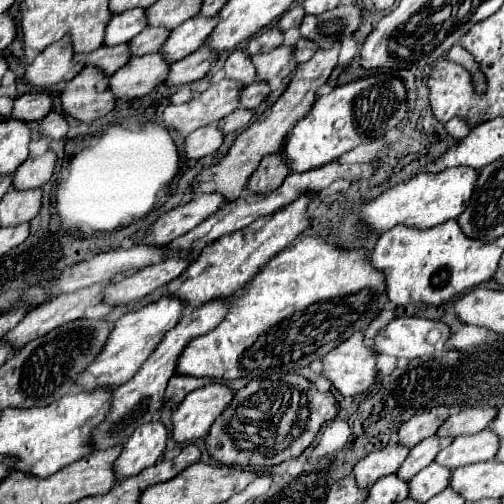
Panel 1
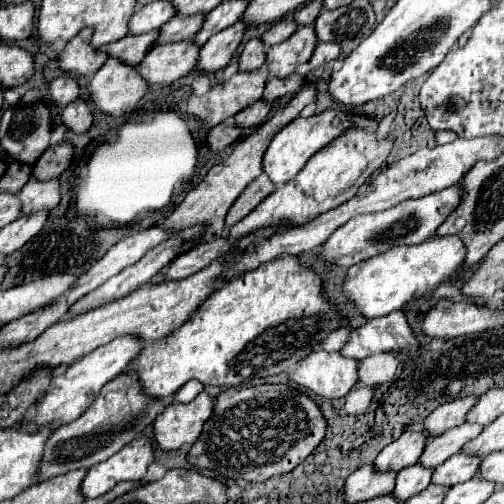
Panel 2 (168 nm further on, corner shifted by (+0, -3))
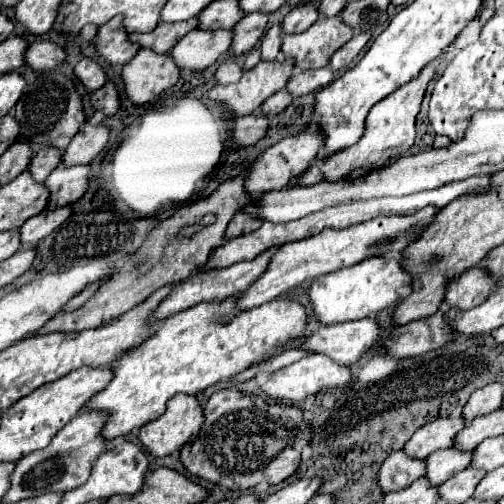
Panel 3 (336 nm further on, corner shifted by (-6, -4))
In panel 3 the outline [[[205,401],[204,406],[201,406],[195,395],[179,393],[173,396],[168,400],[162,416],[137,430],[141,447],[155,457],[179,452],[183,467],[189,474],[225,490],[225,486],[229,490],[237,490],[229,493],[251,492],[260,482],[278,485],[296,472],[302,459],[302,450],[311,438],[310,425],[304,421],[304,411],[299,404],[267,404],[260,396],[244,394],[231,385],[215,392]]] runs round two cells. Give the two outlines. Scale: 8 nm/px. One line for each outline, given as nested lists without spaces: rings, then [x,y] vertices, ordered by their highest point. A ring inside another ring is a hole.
[[[227,385],[225,389],[215,392],[210,398],[208,398],[208,400],[206,399],[205,401],[206,403],[202,407],[204,422],[200,428],[199,435],[196,436],[192,442],[183,445],[179,451],[183,467],[187,472],[189,472],[189,474],[196,476],[201,480],[218,485],[220,488],[225,490],[225,486],[227,486],[229,490],[237,490],[229,493],[241,493],[251,492],[251,489],[257,486],[257,484],[260,484],[260,482],[269,483],[270,485],[281,484],[283,480],[285,481],[296,472],[302,459],[302,450],[304,450],[304,447],[307,447],[307,444],[310,443],[311,438],[310,425],[304,421],[304,411],[302,411],[301,407],[299,407],[299,404],[282,402],[267,404],[267,402],[264,399],[261,399],[260,396],[254,396],[254,394],[248,393],[244,394],[239,390],[235,390],[231,385]]]
[[[176,394],[168,400],[162,416],[137,430],[141,447],[155,457],[165,457],[179,452],[183,445],[192,442],[199,435],[204,422],[202,407],[195,395]]]

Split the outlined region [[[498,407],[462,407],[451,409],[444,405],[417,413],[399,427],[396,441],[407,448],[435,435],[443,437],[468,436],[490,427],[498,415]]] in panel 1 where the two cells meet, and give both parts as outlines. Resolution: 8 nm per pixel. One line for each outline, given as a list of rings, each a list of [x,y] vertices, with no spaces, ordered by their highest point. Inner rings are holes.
[[[440,405],[429,409],[429,411],[420,412],[416,416],[412,416],[409,421],[405,421],[399,427],[396,436],[397,443],[404,444],[411,449],[419,442],[435,436],[441,425],[447,421],[451,410],[450,407]]]
[[[462,407],[451,410],[437,436],[468,436],[490,427],[498,415],[498,407]]]

